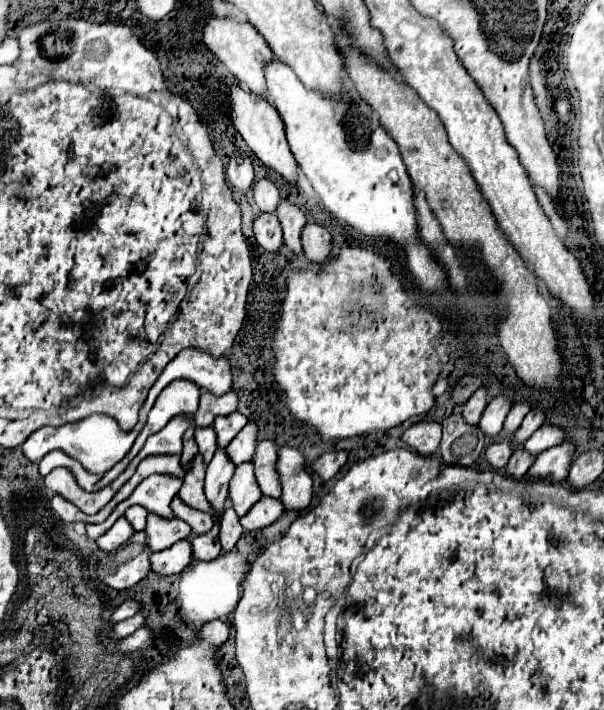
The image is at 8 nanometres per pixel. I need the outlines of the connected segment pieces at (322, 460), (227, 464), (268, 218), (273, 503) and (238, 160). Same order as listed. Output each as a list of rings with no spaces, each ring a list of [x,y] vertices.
[[[330,451],[330,453],[324,453],[322,457],[316,459],[316,463],[312,465],[312,471],[318,473],[324,481],[328,481],[328,479],[332,479],[342,469],[346,459],[348,459],[348,451]]]
[[[218,447],[214,459],[208,463],[206,483],[204,483],[206,497],[218,513],[224,511],[224,501],[228,495],[228,485],[230,485],[230,477],[234,475],[234,469],[236,465],[226,457],[226,449]]]
[[[262,213],[254,221],[254,237],[256,237],[258,245],[270,253],[276,253],[284,245],[282,225],[280,225],[276,213]]]
[[[262,497],[258,503],[250,507],[250,511],[240,519],[240,523],[246,531],[256,531],[274,523],[282,513],[284,513],[284,505],[280,499]]]
[[[230,157],[230,163],[226,167],[226,177],[232,183],[234,189],[238,189],[240,193],[248,193],[252,189],[254,183],[254,171],[252,171],[252,163],[250,159],[242,159],[242,157]]]

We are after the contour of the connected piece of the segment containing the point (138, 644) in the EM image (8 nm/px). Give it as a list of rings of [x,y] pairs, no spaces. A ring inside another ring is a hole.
[[[140,627],[136,633],[132,633],[130,637],[122,639],[118,649],[120,649],[120,653],[132,653],[136,649],[148,647],[152,641],[154,641],[154,631],[150,627]]]

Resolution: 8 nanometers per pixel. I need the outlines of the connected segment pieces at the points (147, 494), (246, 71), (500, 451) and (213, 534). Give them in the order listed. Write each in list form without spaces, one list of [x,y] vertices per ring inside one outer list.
[[[150,475],[146,477],[136,489],[134,493],[124,499],[122,503],[116,505],[116,509],[112,511],[112,515],[100,523],[100,525],[92,525],[88,523],[86,525],[86,531],[88,531],[88,537],[90,539],[98,539],[100,535],[104,535],[114,523],[118,517],[124,515],[124,511],[132,505],[142,505],[146,507],[150,513],[158,513],[162,517],[172,517],[172,509],[170,509],[170,503],[174,499],[174,495],[178,493],[182,485],[182,479],[180,477],[166,477],[166,475]]]
[[[212,17],[206,21],[202,33],[204,33],[204,43],[208,45],[208,49],[228,67],[228,71],[236,77],[236,81],[244,89],[248,89],[260,97],[268,97],[264,69],[270,61],[274,61],[274,53],[266,45],[264,37],[250,23],[238,21],[236,17],[224,17],[224,19]]]
[[[492,443],[486,451],[484,451],[484,459],[490,463],[490,467],[494,471],[500,471],[506,463],[508,463],[508,457],[510,457],[512,449],[510,449],[510,443]]]
[[[214,525],[208,533],[194,537],[192,553],[194,553],[194,559],[204,559],[204,561],[216,559],[222,553],[222,545],[218,541],[218,525]]]

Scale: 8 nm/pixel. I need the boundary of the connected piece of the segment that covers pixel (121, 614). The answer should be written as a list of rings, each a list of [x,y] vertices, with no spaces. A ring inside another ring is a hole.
[[[134,599],[124,601],[124,603],[114,611],[112,621],[114,621],[114,623],[118,623],[118,621],[122,621],[122,619],[128,619],[128,617],[136,615],[140,609],[142,609],[142,603],[140,603],[140,601],[134,601]]]

